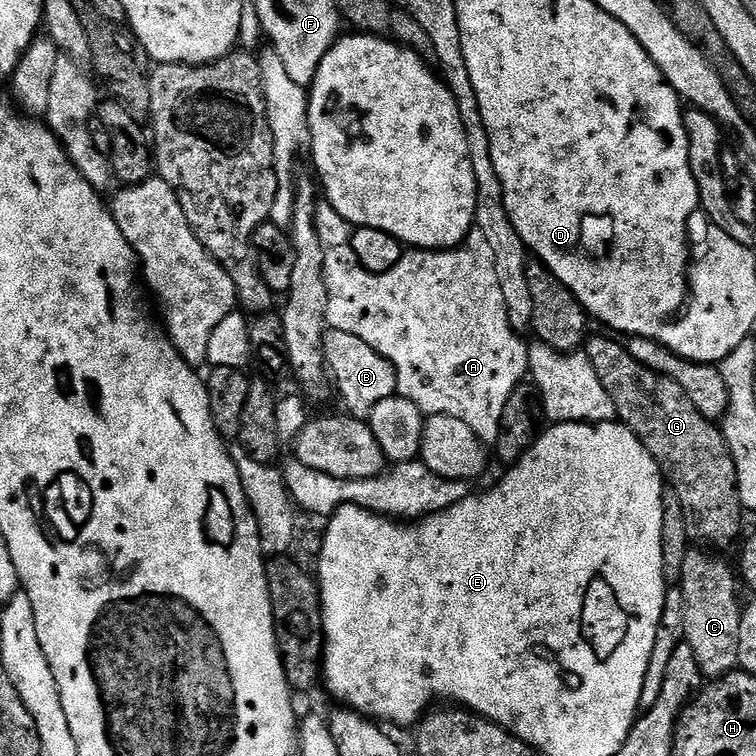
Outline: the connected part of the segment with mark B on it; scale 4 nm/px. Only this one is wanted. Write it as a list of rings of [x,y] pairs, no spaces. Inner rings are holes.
[[[337,328],[325,331],[324,360],[328,363],[335,389],[337,386],[345,406],[349,408],[345,409],[353,417],[366,418],[380,402],[397,395],[396,367],[354,334],[346,334]]]

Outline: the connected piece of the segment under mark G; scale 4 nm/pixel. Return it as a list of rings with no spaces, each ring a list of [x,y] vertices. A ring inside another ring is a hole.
[[[589,335],[587,356],[614,400],[617,417],[629,428],[638,430],[640,441],[659,464],[671,491],[678,494],[689,541],[713,544],[716,548],[734,543],[740,536],[742,505],[736,463],[723,431],[692,405],[678,382],[642,366],[623,343],[608,336]]]

